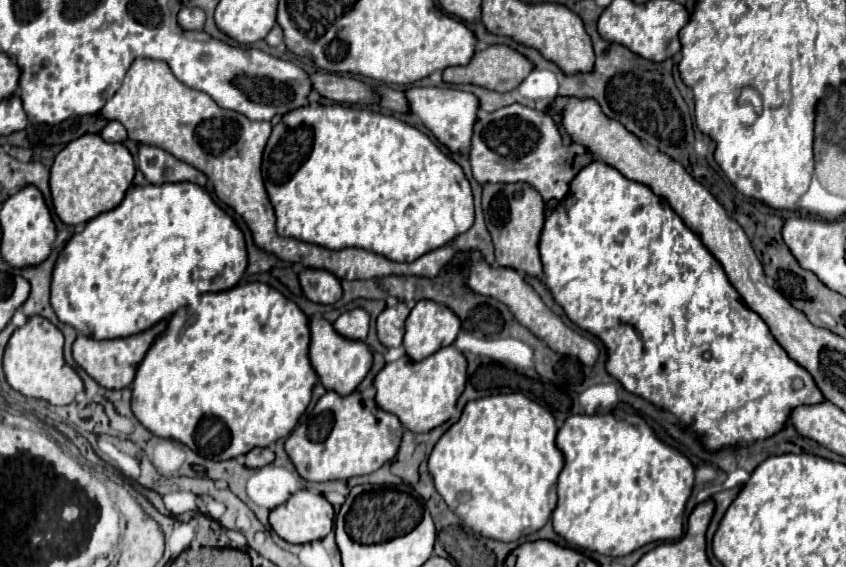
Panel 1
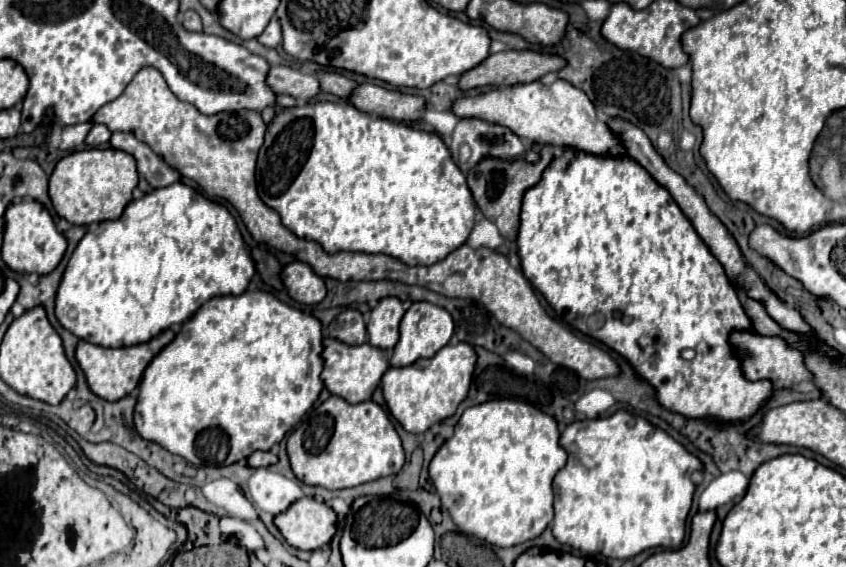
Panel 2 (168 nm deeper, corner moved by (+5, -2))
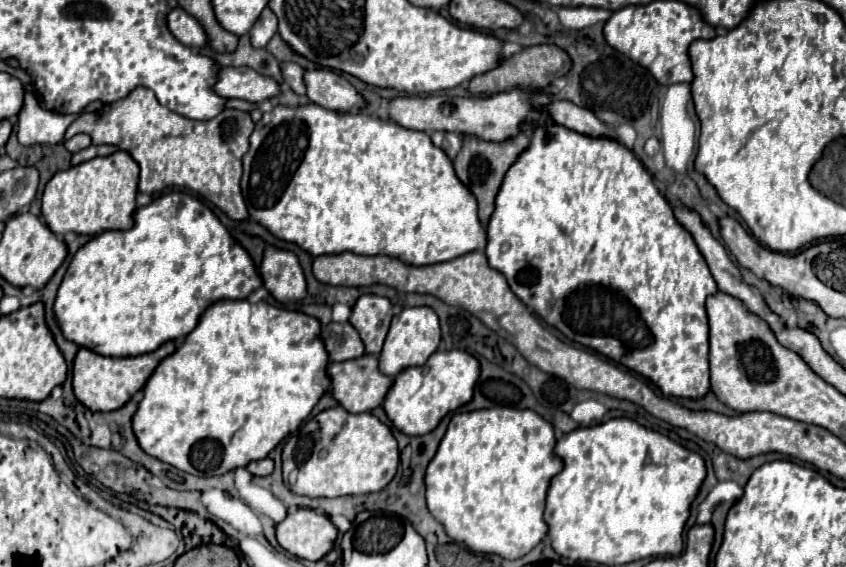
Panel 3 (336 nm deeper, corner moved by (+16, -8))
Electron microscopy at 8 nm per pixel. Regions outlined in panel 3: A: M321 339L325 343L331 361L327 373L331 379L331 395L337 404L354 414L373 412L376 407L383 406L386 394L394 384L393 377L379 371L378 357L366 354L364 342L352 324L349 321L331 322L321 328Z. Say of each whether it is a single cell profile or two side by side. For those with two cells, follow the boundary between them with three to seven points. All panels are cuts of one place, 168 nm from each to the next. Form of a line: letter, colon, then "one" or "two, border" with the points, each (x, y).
A: two, border (365, 354), (357, 358), (331, 362)

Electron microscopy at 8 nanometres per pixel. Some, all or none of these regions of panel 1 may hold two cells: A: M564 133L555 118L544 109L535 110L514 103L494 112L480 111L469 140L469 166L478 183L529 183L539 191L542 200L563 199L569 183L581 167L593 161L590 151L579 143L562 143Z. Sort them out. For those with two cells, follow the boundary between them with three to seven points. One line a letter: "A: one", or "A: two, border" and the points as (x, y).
A: one

